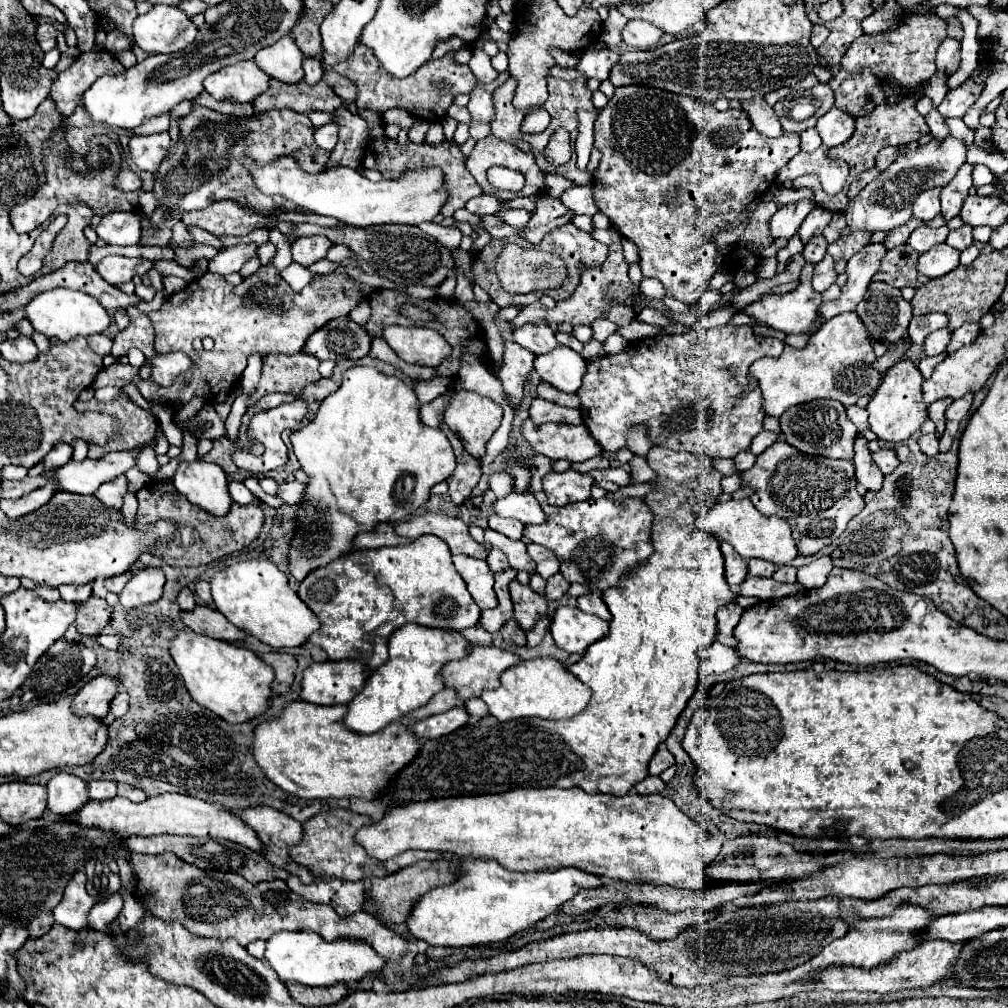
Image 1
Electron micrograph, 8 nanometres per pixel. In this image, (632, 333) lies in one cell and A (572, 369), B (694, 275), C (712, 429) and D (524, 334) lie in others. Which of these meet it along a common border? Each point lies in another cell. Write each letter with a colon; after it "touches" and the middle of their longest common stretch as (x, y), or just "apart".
A: apart
B: apart
C: touches (645, 337)
D: apart

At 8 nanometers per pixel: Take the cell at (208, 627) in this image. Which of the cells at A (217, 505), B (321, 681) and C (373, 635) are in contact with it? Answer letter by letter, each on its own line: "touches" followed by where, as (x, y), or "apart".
A: apart
B: apart
C: apart

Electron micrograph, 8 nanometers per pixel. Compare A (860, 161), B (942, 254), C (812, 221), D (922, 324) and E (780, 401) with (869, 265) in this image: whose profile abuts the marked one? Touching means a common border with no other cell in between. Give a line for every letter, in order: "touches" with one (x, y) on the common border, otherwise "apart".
A: apart
B: apart
C: apart
D: apart
E: touches (838, 314)

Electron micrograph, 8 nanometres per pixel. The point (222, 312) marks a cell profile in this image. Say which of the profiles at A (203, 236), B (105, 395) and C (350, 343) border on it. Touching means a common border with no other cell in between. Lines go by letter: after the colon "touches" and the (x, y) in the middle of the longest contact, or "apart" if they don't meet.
A: apart
B: touches (109, 385)
C: touches (321, 327)

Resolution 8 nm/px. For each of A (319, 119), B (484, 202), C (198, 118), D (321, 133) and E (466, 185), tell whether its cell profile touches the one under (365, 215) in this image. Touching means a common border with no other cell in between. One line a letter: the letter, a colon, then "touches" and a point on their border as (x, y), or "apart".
A: apart
B: apart
C: touches (266, 164)
D: apart
E: touches (421, 169)

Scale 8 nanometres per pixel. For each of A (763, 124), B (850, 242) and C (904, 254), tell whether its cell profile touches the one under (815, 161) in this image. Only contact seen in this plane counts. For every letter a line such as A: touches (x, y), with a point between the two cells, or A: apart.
A: apart
B: apart
C: apart

